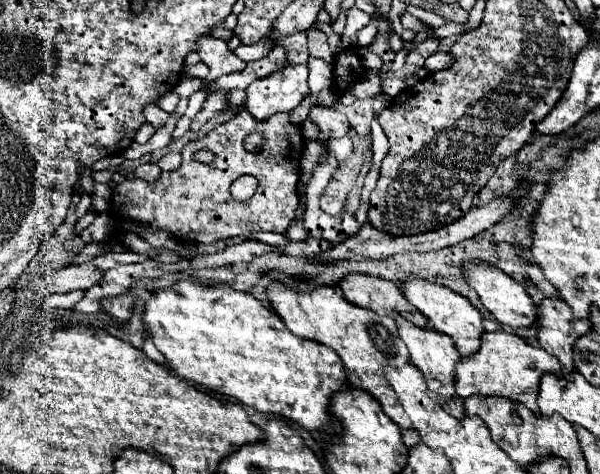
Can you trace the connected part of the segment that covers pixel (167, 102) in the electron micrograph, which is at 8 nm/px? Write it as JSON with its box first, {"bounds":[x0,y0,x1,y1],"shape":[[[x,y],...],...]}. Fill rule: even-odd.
{"bounds":[156,93,180,113],"shape":[[[168,93],[168,95],[162,95],[162,99],[158,99],[156,105],[158,105],[160,109],[164,109],[166,113],[174,113],[178,101],[180,101],[180,99],[178,99],[176,93]]]}

